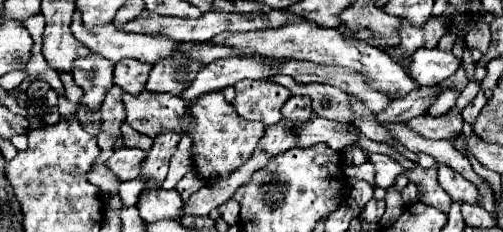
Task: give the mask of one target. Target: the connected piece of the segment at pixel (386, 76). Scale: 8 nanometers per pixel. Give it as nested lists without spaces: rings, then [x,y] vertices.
[[[289,23],[279,29],[257,29],[250,32],[224,32],[211,39],[211,43],[221,43],[221,45],[236,47],[238,49],[250,48],[251,51],[265,55],[265,57],[293,57],[293,59],[305,59],[313,63],[323,63],[323,65],[337,65],[345,69],[353,69],[365,77],[365,83],[379,93],[385,93],[391,99],[399,99],[409,95],[411,91],[417,91],[419,85],[405,73],[405,69],[395,63],[383,49],[367,45],[365,41],[359,41],[355,37],[345,37],[339,29],[329,29],[329,27],[319,27],[315,23]]]

